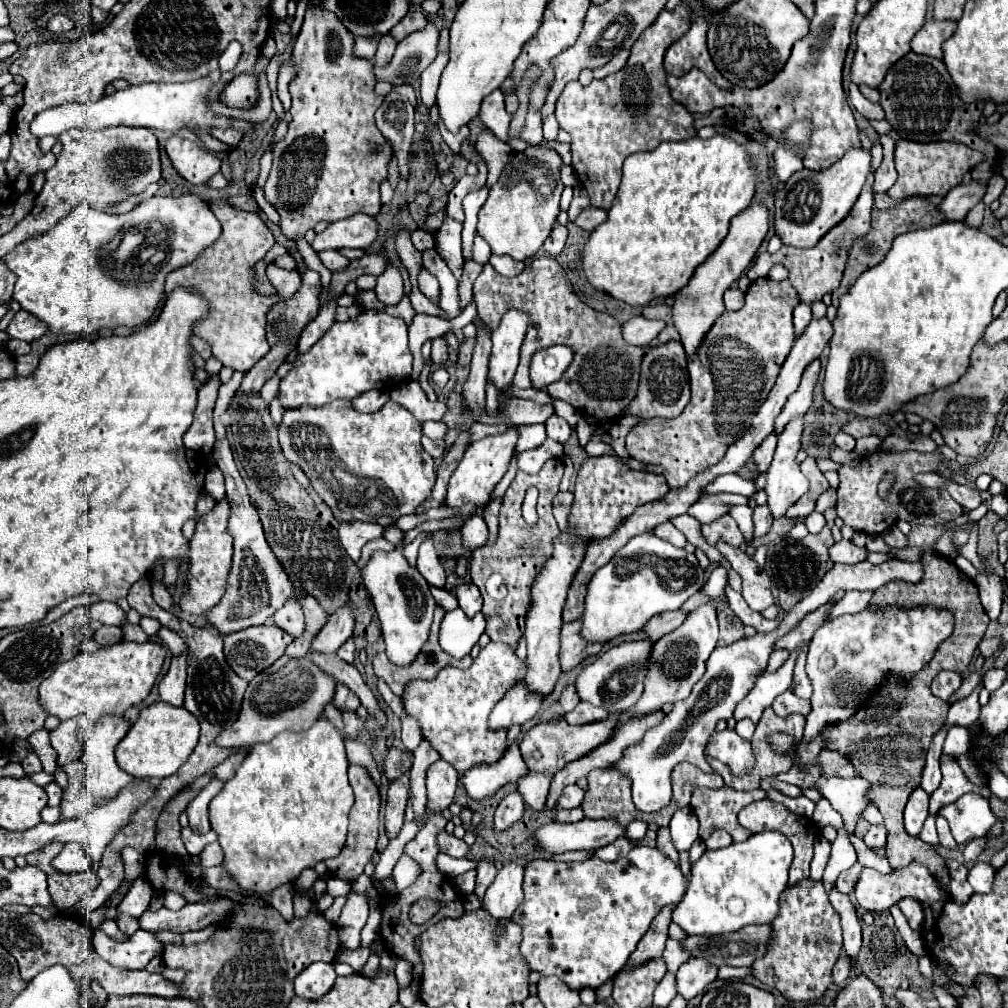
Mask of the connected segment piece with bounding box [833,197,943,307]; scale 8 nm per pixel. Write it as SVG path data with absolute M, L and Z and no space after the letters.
M923 197L905 199L905 201L901 201L901 205L889 207L889 209L883 209L883 211L875 209L875 211L873 211L873 221L871 221L873 229L871 229L865 237L857 239L857 241L853 243L853 247L849 249L849 261L847 261L847 267L845 267L845 273L843 273L841 287L839 287L837 291L833 291L833 305L839 307L839 297L841 297L843 293L847 293L847 289L855 283L855 279L857 279L863 271L867 271L869 267L877 265L877 263L887 255L887 251L889 251L889 247L891 247L891 243L893 243L893 239L895 239L897 235L907 233L907 231L915 231L915 229L927 229L927 227L937 225L937 223L941 223L941 221L943 221L943 217L935 211L935 205L929 203L929 201L925 201Z

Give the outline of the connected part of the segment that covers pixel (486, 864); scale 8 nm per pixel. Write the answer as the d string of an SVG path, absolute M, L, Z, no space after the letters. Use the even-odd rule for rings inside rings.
M481 859L477 867L477 887L475 887L475 895L479 897L479 901L483 899L487 887L493 883L495 875L497 875L497 869L493 867L493 863L489 859Z

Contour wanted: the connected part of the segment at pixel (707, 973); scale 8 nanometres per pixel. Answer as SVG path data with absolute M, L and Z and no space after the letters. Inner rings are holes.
M689 959L677 971L677 991L685 999L693 999L703 993L717 979L717 965L709 965L705 959Z

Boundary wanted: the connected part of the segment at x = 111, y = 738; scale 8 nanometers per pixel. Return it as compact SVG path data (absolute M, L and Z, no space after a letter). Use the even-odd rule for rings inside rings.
M103 715L85 737L85 753L81 757L81 761L85 763L85 769L87 769L85 771L87 773L85 785L97 797L97 801L113 799L121 789L125 789L129 783L135 781L135 777L131 777L129 773L125 773L117 767L117 761L115 761L115 755L113 755L115 745L125 737L125 733L129 729L131 729L131 723L123 715Z

